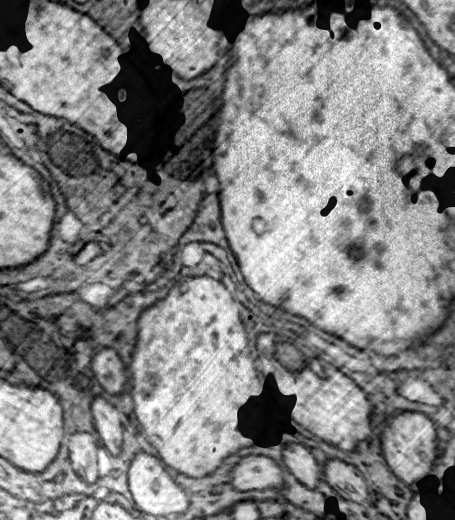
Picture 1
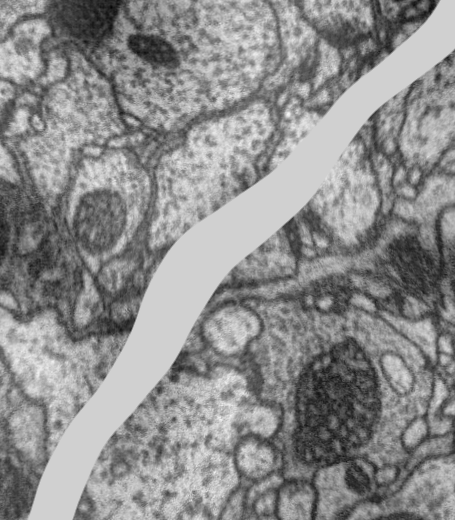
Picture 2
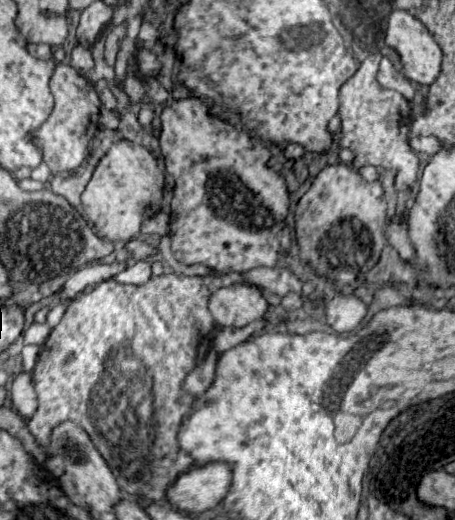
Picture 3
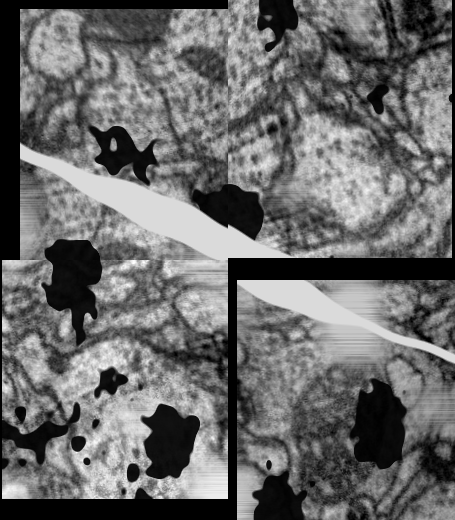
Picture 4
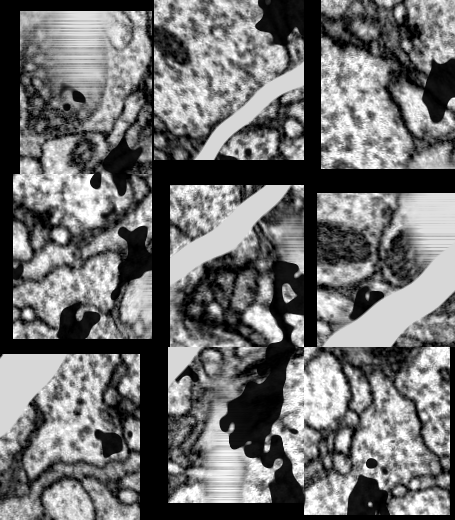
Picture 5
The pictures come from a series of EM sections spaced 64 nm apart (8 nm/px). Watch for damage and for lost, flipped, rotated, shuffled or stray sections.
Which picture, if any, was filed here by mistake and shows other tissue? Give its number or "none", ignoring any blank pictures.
1

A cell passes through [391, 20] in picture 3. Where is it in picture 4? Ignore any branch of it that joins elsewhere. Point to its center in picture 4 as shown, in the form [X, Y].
[55, 47]

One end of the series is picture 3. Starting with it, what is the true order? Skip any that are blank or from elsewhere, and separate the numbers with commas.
3, 2, 4, 5

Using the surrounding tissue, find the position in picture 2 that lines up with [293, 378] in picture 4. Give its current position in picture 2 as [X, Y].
[301, 349]

